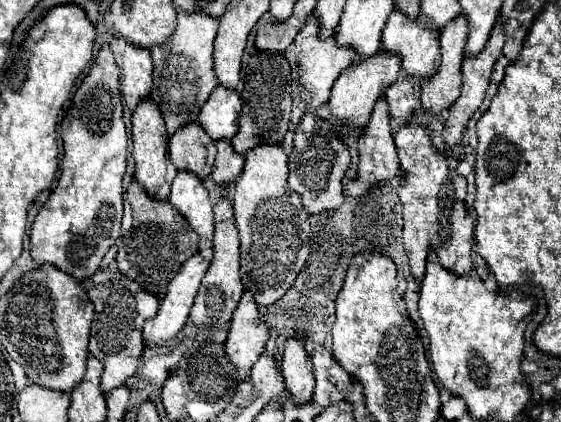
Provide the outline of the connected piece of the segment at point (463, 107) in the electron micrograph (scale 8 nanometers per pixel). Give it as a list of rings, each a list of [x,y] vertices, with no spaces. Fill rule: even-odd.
[[[500,23],[494,25],[492,29],[492,35],[484,47],[484,51],[476,57],[466,57],[462,61],[462,93],[460,97],[456,99],[456,103],[450,107],[448,111],[448,119],[444,123],[444,131],[442,131],[442,139],[444,139],[444,145],[446,147],[454,147],[462,141],[464,137],[464,131],[466,131],[466,125],[470,121],[470,117],[478,111],[478,107],[482,105],[482,99],[486,95],[486,89],[488,89],[488,83],[490,83],[490,75],[492,75],[492,67],[496,63],[496,59],[500,57],[502,53],[502,45],[504,45],[504,29]]]

